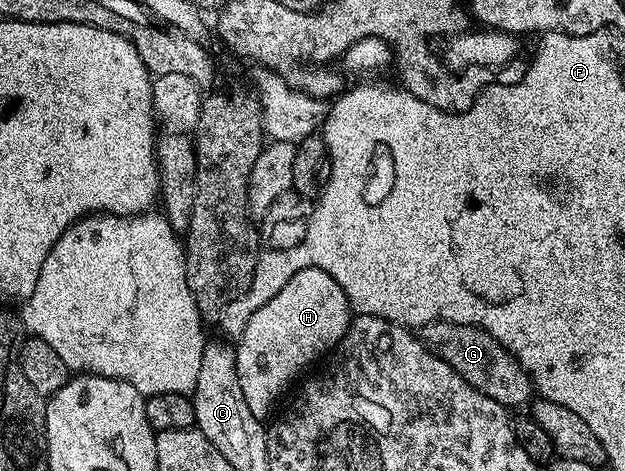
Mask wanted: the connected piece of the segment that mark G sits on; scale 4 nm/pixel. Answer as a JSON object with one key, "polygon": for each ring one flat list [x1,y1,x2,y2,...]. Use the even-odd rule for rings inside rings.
{"polygon":[[436,320,425,325,423,343,427,350,431,350,431,354,435,354,435,358,443,358,443,362,447,362,447,366,451,366,451,370,463,378,463,382,475,386,479,394,487,394,487,398,505,405,506,409,514,410,520,404,528,405,534,399,533,379,525,367,498,340,491,338,487,330,470,324]]}

